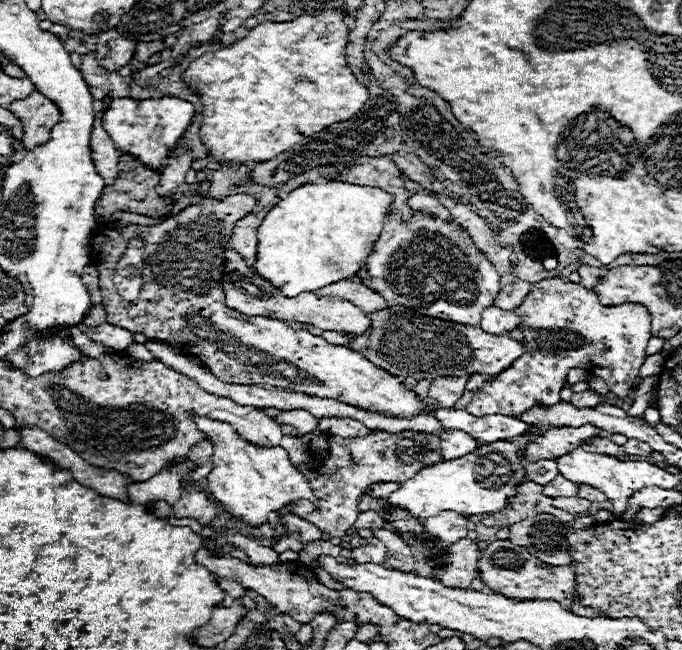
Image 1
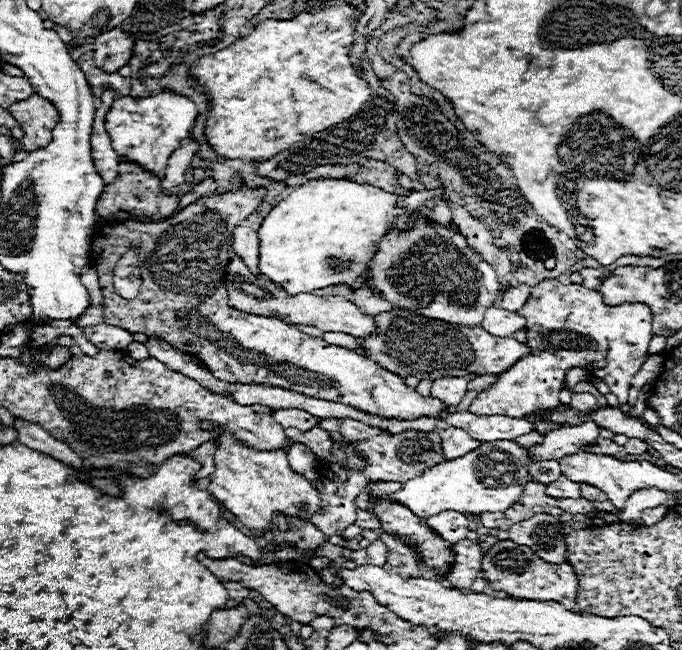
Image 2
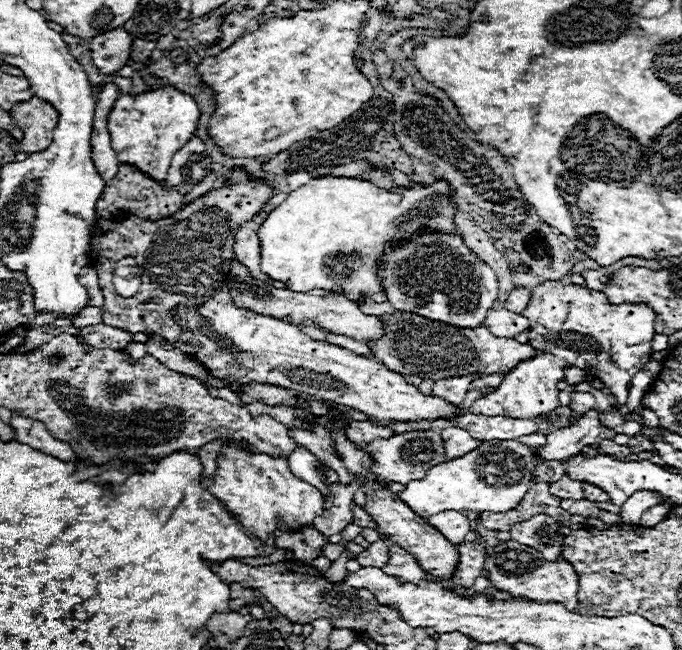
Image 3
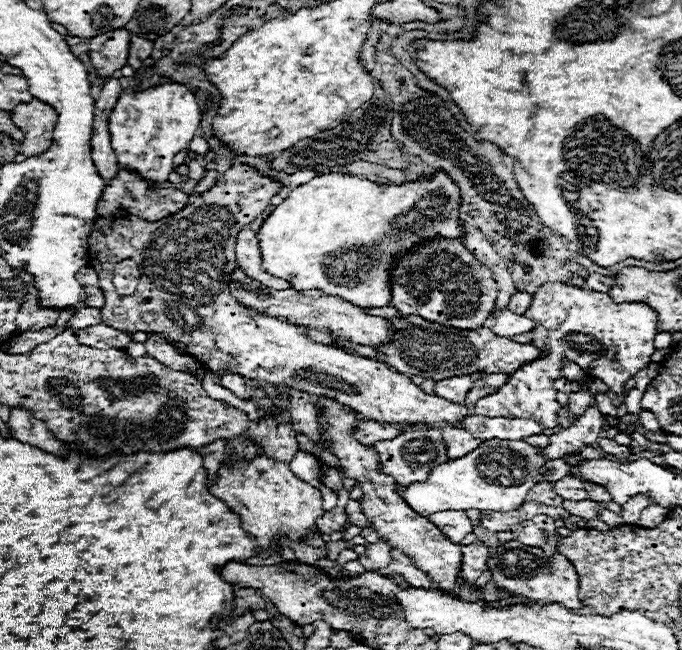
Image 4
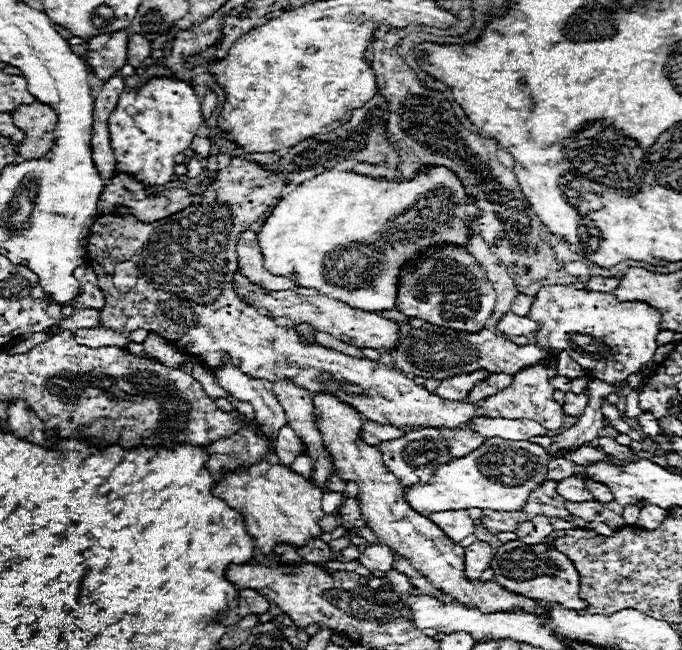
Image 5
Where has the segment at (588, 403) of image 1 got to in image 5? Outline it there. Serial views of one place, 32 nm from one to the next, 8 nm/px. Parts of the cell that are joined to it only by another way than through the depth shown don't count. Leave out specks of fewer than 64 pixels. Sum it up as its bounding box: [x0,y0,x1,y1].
[562,392,588,418]

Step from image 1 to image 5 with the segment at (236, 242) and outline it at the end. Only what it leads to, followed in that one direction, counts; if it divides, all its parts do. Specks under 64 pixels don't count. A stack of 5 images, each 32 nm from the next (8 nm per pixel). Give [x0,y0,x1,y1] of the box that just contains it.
[238,230,319,296]

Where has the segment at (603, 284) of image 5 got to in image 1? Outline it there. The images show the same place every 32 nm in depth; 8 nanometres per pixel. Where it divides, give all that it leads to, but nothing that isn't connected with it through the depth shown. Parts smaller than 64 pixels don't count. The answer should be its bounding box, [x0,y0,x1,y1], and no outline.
[578,266,602,288]

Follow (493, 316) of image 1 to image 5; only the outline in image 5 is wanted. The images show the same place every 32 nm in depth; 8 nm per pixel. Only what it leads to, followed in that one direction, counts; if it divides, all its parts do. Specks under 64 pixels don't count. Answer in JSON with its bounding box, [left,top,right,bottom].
[496,312,540,336]

